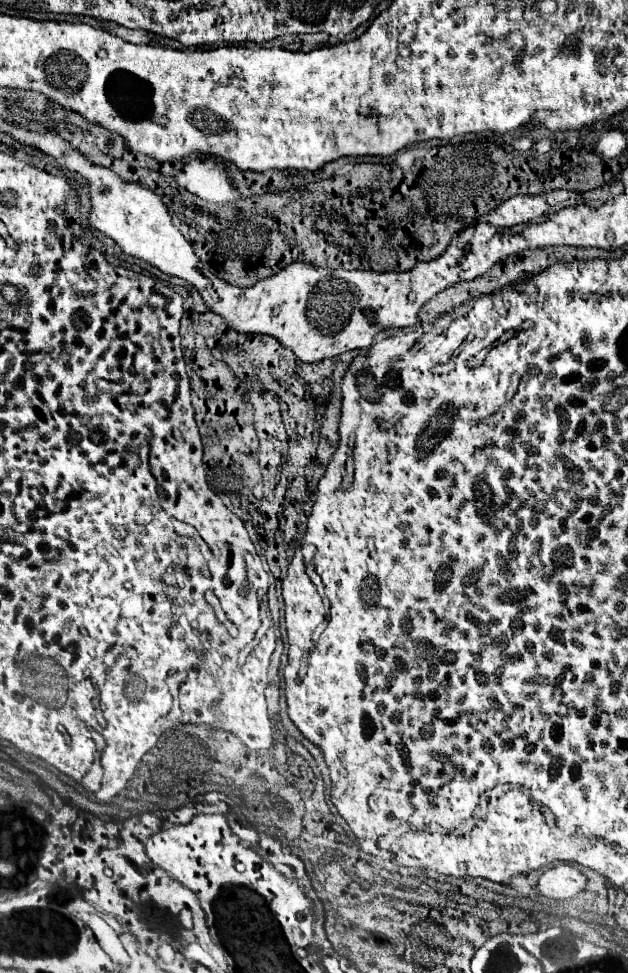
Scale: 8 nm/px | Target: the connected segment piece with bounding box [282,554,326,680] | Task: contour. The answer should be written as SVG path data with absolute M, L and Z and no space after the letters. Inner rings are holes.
M294 554L288 574L282 582L282 598L286 604L286 628L288 628L288 642L290 642L290 650L288 650L288 666L290 670L294 670L294 680L298 680L298 668L302 658L312 650L312 632L316 630L318 624L322 624L326 620L326 612L324 612L324 602L322 596L318 594L316 586L312 584L312 580L306 574L306 562L302 558L302 554Z

